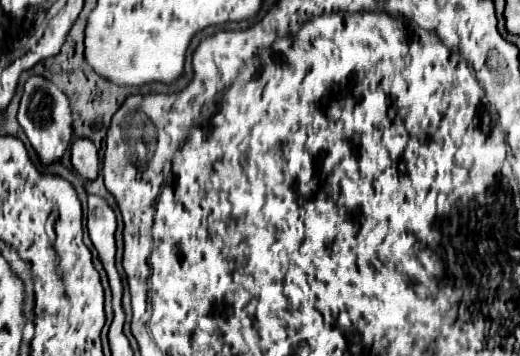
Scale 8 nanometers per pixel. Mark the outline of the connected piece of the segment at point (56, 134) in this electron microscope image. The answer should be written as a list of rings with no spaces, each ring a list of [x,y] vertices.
[[[30,77],[24,85],[24,95],[18,109],[18,123],[24,129],[28,141],[32,143],[36,155],[40,157],[40,163],[44,167],[62,161],[70,143],[72,143],[72,111],[68,97],[48,79],[44,77]]]

